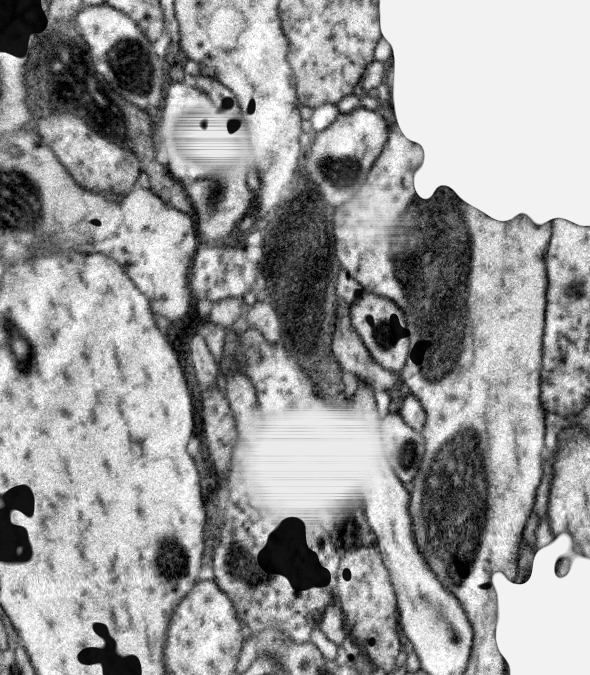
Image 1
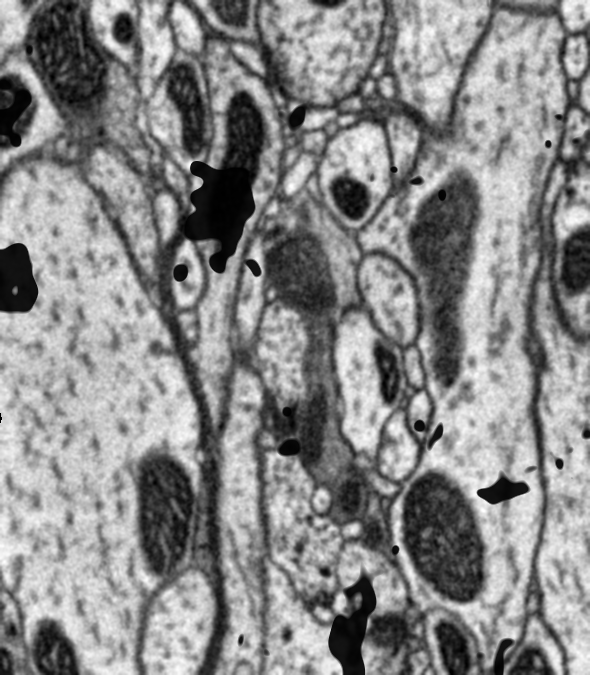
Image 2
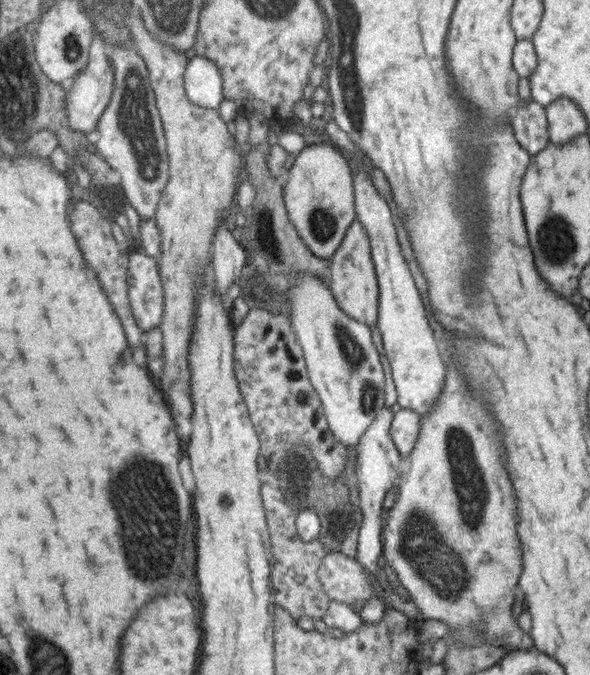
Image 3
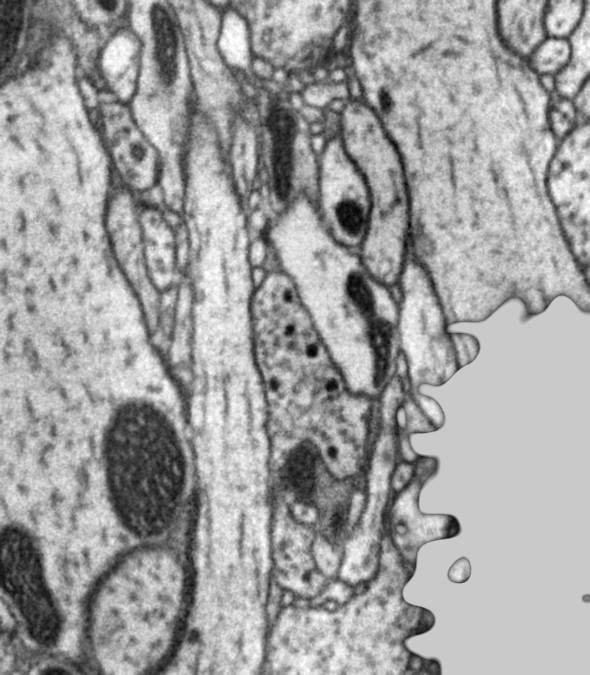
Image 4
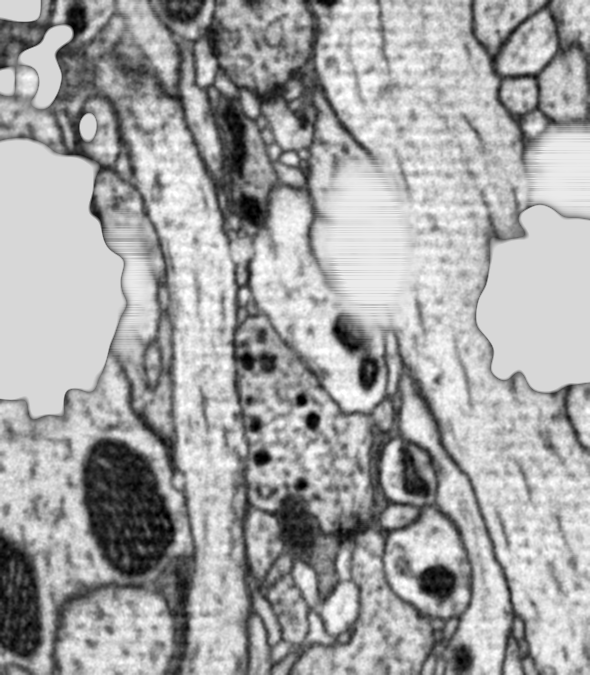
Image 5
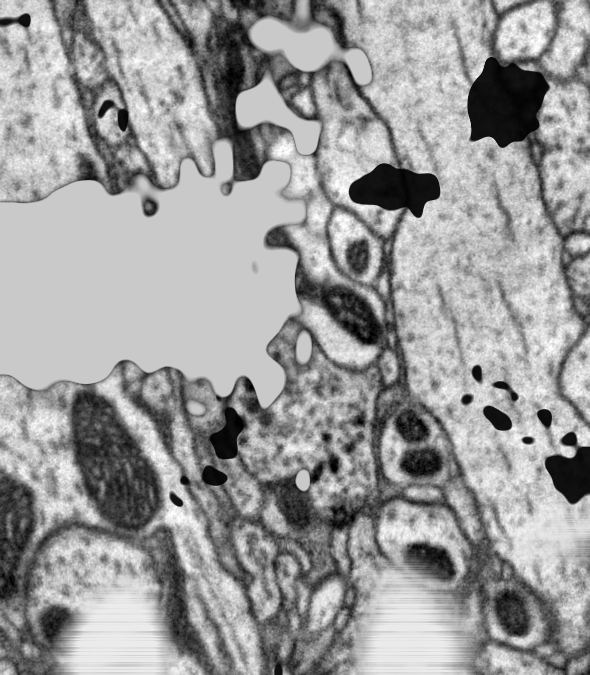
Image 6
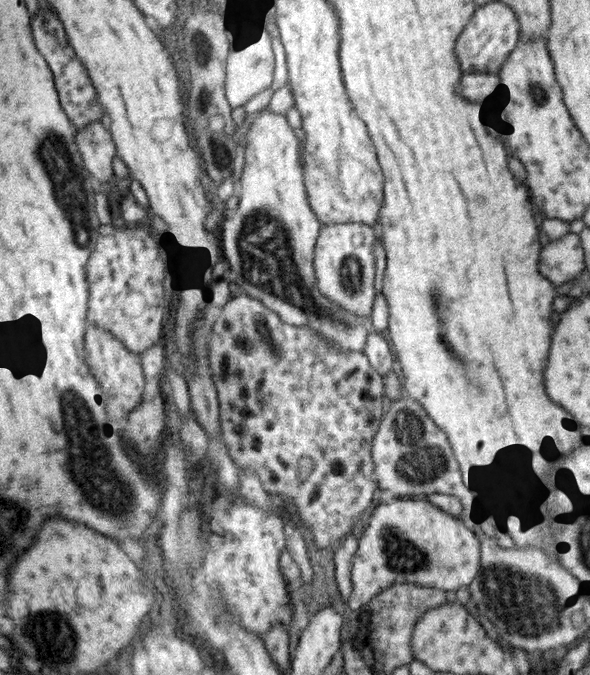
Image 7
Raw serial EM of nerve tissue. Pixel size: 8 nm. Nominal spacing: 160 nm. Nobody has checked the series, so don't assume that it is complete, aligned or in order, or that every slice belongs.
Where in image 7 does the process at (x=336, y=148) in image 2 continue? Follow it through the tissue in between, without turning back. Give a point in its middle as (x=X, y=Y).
(x=345, y=255)

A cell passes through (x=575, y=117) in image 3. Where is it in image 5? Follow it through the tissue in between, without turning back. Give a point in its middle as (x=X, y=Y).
(x=562, y=86)

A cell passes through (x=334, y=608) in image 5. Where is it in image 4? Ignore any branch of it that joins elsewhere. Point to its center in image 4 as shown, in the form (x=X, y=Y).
(x=362, y=558)

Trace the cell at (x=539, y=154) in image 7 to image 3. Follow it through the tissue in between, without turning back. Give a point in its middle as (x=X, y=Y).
(x=564, y=194)

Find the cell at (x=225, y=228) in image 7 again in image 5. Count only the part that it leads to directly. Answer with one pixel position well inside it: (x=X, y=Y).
(x=338, y=337)

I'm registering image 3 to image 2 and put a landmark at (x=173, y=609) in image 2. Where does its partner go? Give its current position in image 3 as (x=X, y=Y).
(x=172, y=640)

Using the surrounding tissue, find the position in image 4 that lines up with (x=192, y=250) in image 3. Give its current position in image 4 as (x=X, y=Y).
(x=214, y=220)

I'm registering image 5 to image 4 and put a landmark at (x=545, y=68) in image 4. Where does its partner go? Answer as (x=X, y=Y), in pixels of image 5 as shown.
(x=521, y=102)

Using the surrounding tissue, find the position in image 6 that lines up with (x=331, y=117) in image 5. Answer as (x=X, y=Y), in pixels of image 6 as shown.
(x=343, y=89)

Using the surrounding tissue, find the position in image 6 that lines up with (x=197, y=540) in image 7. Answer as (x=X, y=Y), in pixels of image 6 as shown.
(x=195, y=527)

